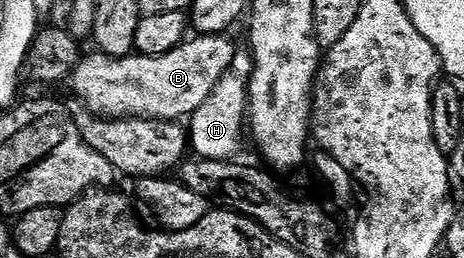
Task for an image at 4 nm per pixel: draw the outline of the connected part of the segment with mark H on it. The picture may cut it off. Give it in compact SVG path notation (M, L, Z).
M239 50L232 65L224 73L222 80L212 89L208 101L200 105L188 119L188 143L193 154L200 159L233 160L242 143L244 120L248 115L248 88L250 74L254 71L254 60L249 50Z

